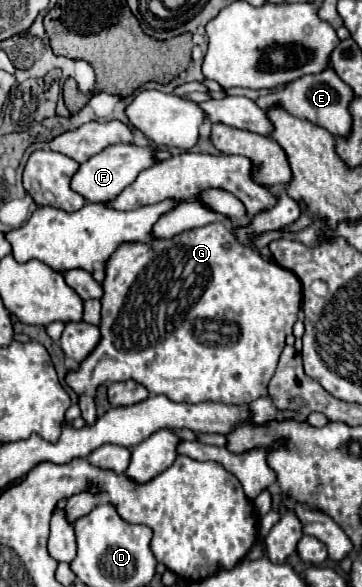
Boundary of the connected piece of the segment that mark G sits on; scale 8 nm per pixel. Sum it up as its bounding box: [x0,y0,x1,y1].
[66,223,302,425]

